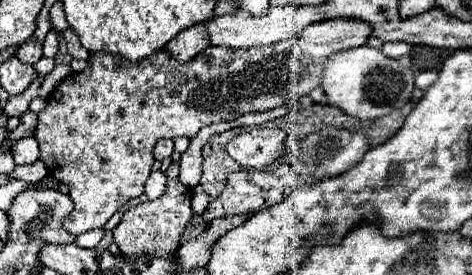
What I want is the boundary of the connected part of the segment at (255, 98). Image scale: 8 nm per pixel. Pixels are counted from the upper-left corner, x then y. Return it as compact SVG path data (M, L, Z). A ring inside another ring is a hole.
M329 19L309 25L299 37L289 41L249 49L209 47L187 63L177 63L165 49L153 53L141 63L131 63L119 55L91 53L91 67L81 73L71 73L49 95L45 111L39 113L39 129L35 135L41 145L41 161L47 165L49 173L71 187L75 213L63 221L63 229L71 235L101 229L119 207L123 207L129 199L139 197L155 161L151 151L157 139L191 139L199 133L199 129L211 123L233 121L239 115L253 111L269 111L285 101L309 95L311 89L321 83L325 59L335 51L365 45L369 33L369 25L359 19Z

